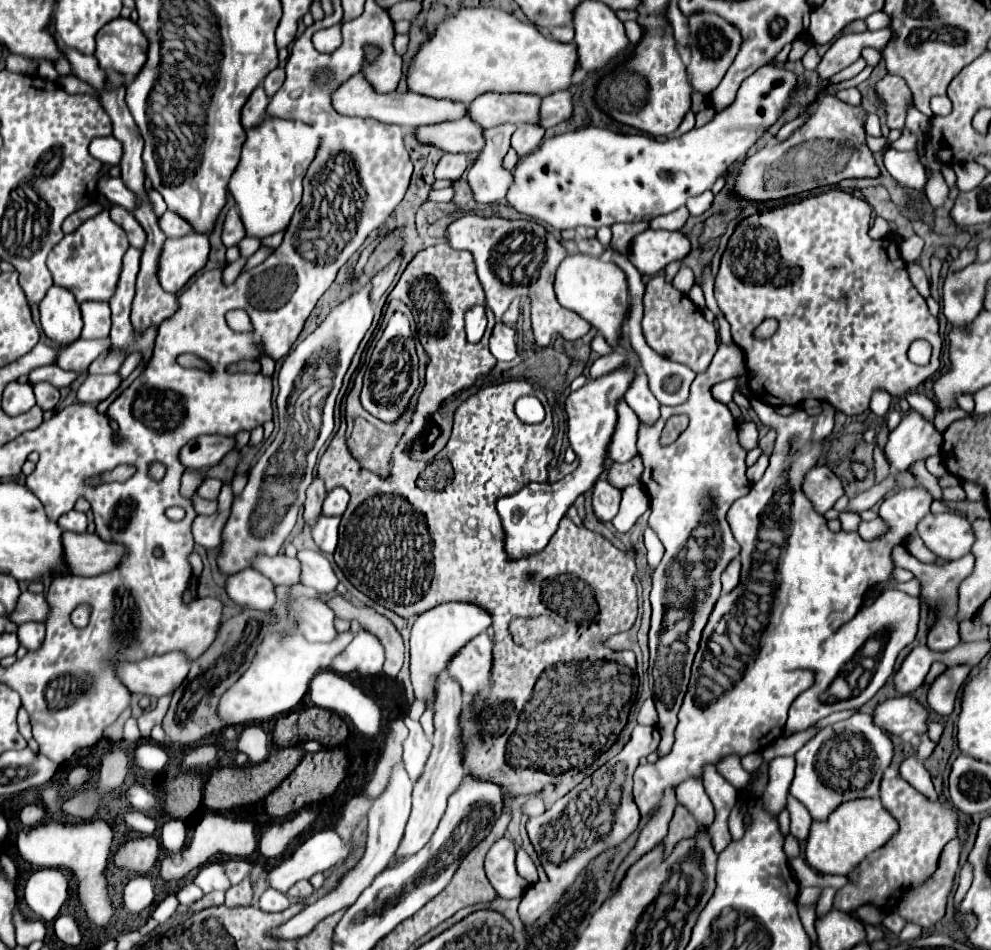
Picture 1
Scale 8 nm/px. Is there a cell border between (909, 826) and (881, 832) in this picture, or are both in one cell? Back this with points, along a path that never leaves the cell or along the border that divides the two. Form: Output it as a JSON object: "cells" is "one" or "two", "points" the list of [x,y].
{"cells":"two","points":[[849,877],[870,853],[874,853],[874,851],[884,847],[899,829],[896,819],[882,805],[879,798]]}

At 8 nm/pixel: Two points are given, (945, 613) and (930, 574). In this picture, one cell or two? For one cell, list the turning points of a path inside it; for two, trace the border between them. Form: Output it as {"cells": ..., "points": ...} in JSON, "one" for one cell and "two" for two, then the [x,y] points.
{"cells":"one","points":[[933,594]]}

